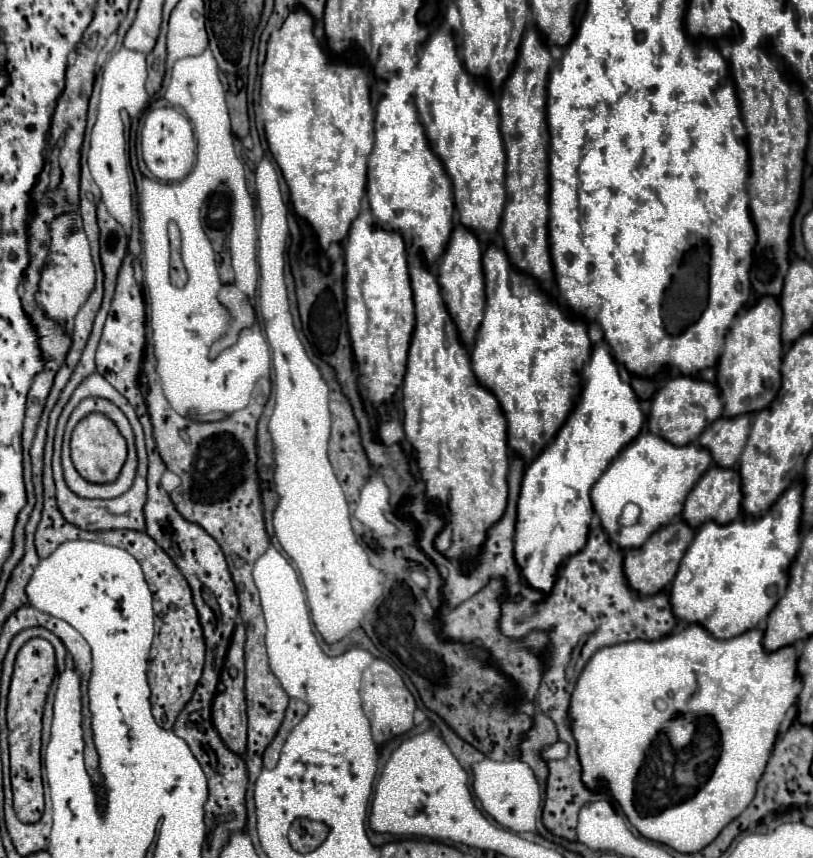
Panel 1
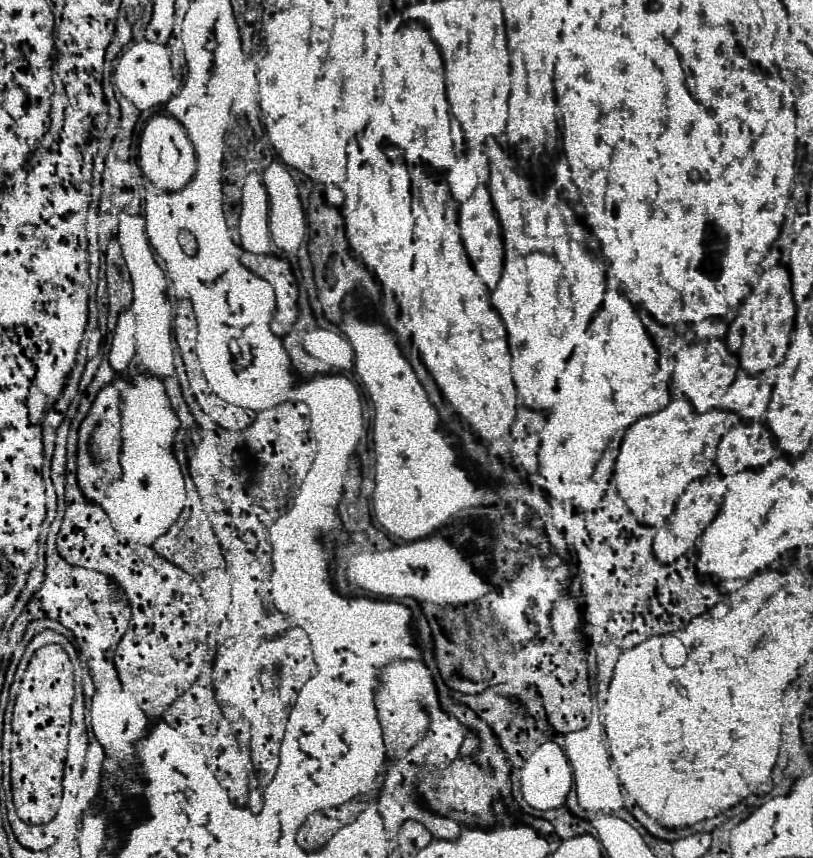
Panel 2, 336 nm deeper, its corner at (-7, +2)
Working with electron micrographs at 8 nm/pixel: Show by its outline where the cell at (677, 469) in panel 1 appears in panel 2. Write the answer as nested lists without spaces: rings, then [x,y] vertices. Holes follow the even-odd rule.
[[[670,402],[656,416],[638,420],[628,428],[620,442],[620,452],[610,478],[612,488],[624,500],[626,508],[632,510],[640,520],[658,524],[668,518],[676,498],[684,488],[702,478],[698,466],[712,466],[716,460],[716,448],[724,432],[738,424],[738,416],[726,410],[712,410],[706,414],[688,412],[684,402]]]

